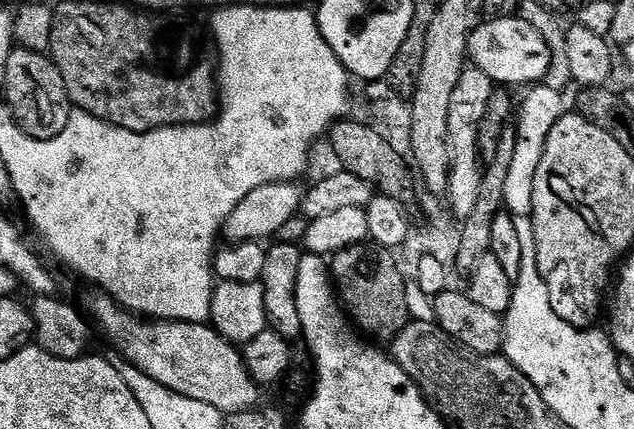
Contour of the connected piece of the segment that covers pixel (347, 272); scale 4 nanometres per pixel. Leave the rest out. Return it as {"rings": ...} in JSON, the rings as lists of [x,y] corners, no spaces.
{"rings":[[[363,243],[347,247],[330,261],[330,273],[338,297],[355,326],[363,334],[369,333],[369,338],[385,343],[395,339],[412,319],[404,277],[393,255],[389,248]]]}

